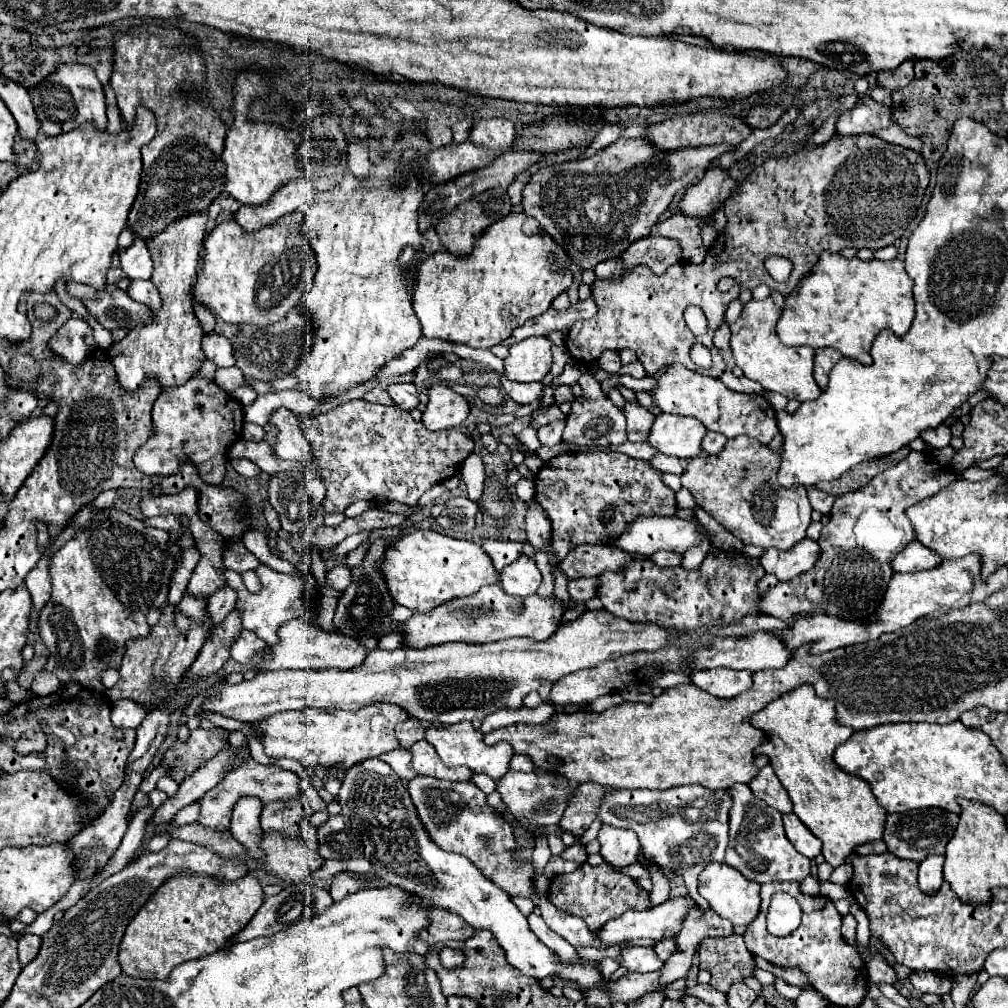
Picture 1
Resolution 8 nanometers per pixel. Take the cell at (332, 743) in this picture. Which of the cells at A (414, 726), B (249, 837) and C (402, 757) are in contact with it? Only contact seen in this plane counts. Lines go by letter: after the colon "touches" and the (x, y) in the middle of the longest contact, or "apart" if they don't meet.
A: touches (395, 729)
B: apart
C: touches (390, 750)

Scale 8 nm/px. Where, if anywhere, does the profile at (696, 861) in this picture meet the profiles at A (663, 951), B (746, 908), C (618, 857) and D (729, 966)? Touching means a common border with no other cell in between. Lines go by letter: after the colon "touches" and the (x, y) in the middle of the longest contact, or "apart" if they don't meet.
A: apart
B: touches (701, 873)
C: touches (625, 828)
D: apart

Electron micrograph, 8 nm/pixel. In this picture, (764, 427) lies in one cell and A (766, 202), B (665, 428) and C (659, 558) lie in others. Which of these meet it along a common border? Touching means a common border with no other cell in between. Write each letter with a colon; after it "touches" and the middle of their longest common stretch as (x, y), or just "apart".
A: touches (694, 370)
B: touches (689, 416)
C: apart

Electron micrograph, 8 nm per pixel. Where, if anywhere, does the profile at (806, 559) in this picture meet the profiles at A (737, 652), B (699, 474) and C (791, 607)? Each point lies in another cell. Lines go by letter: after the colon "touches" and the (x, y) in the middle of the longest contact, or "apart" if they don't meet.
A: apart
B: touches (788, 548)
C: touches (809, 569)

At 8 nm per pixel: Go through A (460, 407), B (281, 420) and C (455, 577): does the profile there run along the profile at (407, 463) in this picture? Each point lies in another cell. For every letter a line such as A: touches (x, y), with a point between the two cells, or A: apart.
A: touches (438, 430)
B: touches (307, 441)
C: apart

